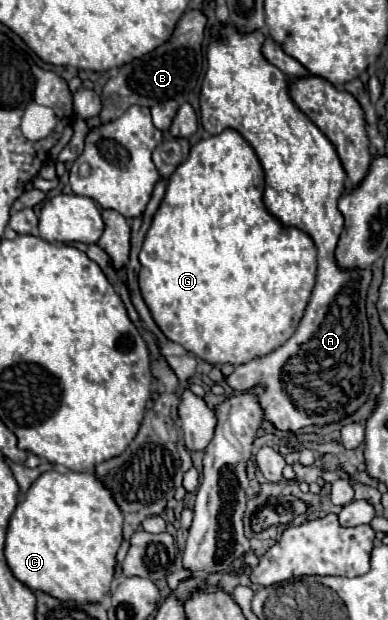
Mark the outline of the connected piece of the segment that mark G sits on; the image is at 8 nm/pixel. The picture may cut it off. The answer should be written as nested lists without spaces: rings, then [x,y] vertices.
[[[233,128],[223,130],[217,136],[209,136],[205,140],[199,140],[195,146],[191,146],[191,152],[187,156],[187,160],[177,166],[177,170],[171,174],[169,182],[167,182],[167,190],[165,196],[153,216],[151,228],[145,236],[143,242],[143,254],[141,254],[141,272],[139,272],[139,288],[141,294],[145,298],[145,304],[149,306],[157,326],[163,330],[163,334],[171,340],[177,342],[181,346],[185,346],[187,350],[191,350],[193,354],[197,354],[199,358],[211,362],[211,364],[243,364],[249,362],[251,358],[269,354],[271,350],[279,348],[283,342],[287,342],[295,328],[299,326],[299,320],[305,312],[307,300],[311,296],[311,290],[315,286],[315,272],[317,272],[317,252],[315,252],[315,244],[311,240],[311,236],[299,228],[293,226],[285,226],[283,222],[279,222],[263,204],[263,188],[265,188],[265,178],[263,178],[263,168],[253,152],[253,148],[247,144],[247,140]]]

